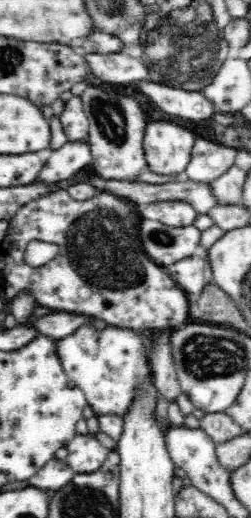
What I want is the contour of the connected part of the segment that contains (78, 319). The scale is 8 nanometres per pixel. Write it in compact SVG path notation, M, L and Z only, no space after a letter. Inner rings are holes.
M53 311L43 317L32 317L28 325L34 326L36 330L45 336L56 340L62 339L70 333L74 333L78 327L92 323L93 318L84 314L72 314L68 312Z

